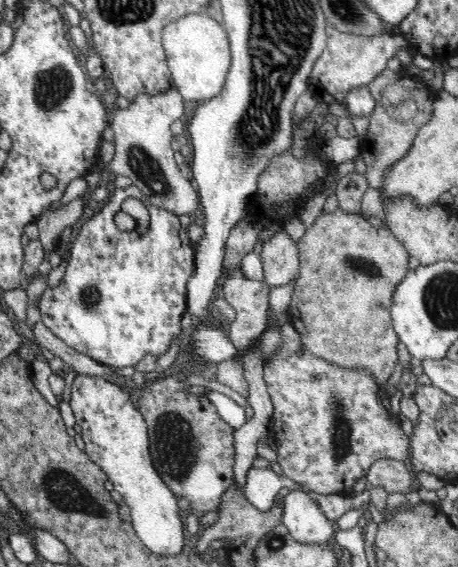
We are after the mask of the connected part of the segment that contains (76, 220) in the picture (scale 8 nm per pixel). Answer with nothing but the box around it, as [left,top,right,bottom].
[36,198,88,258]

